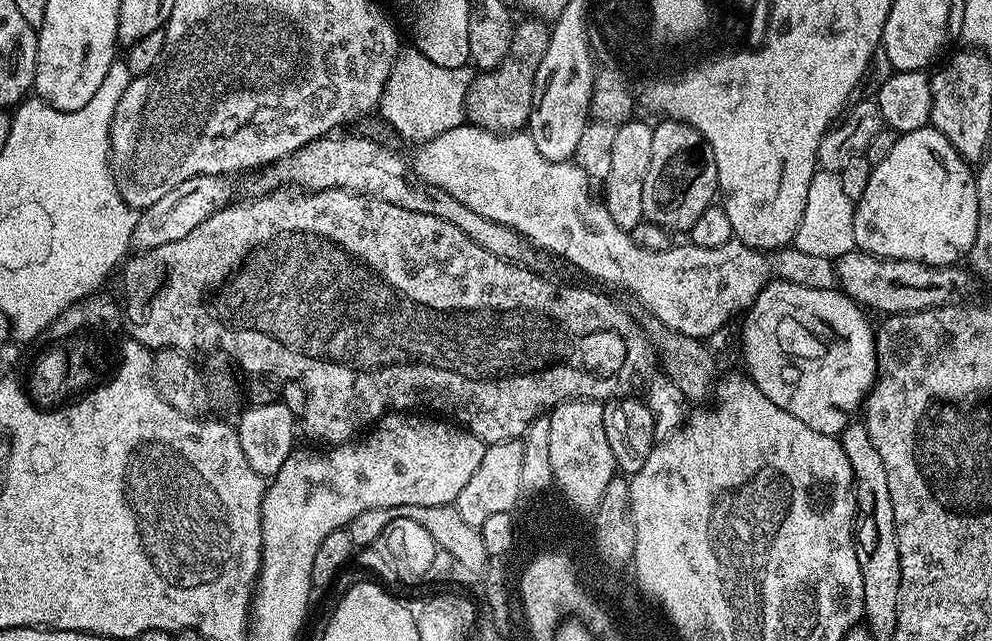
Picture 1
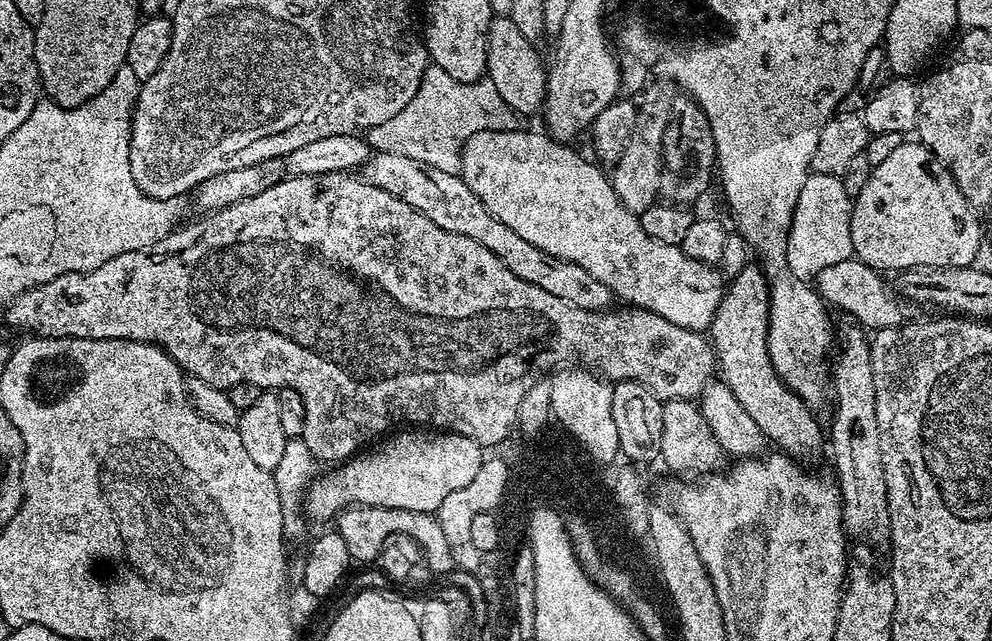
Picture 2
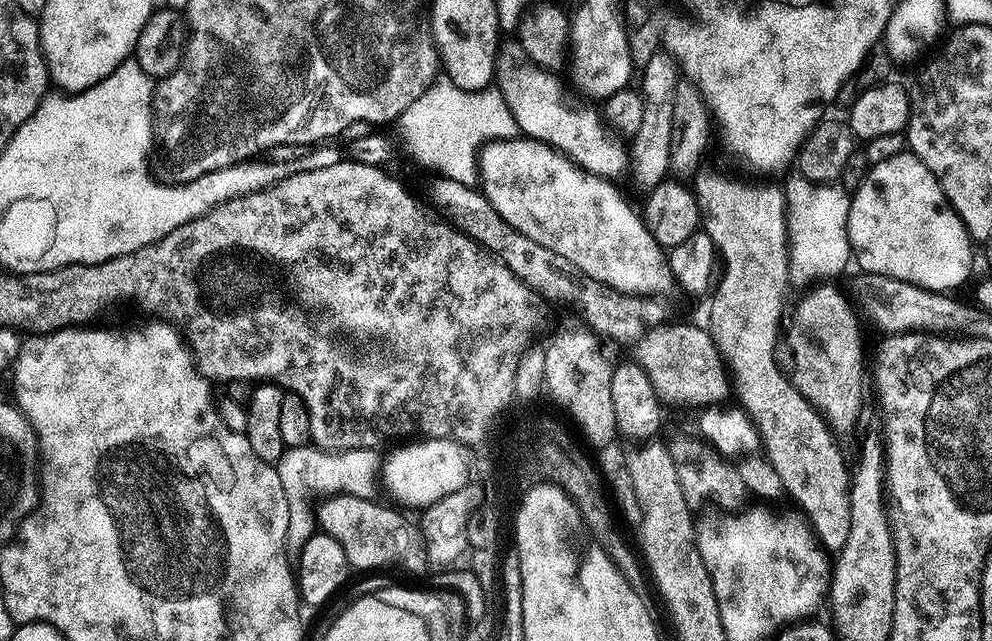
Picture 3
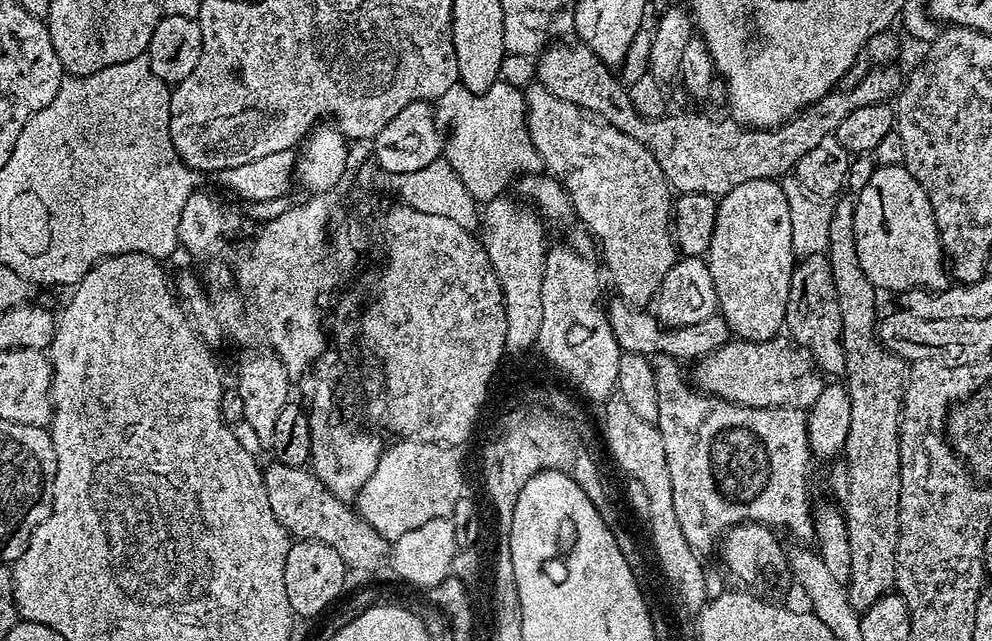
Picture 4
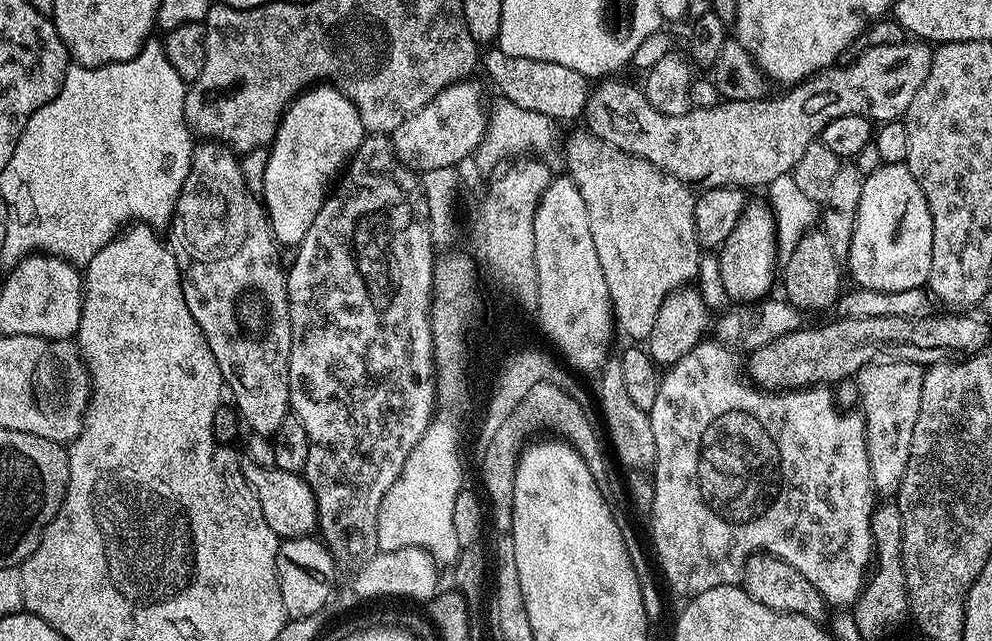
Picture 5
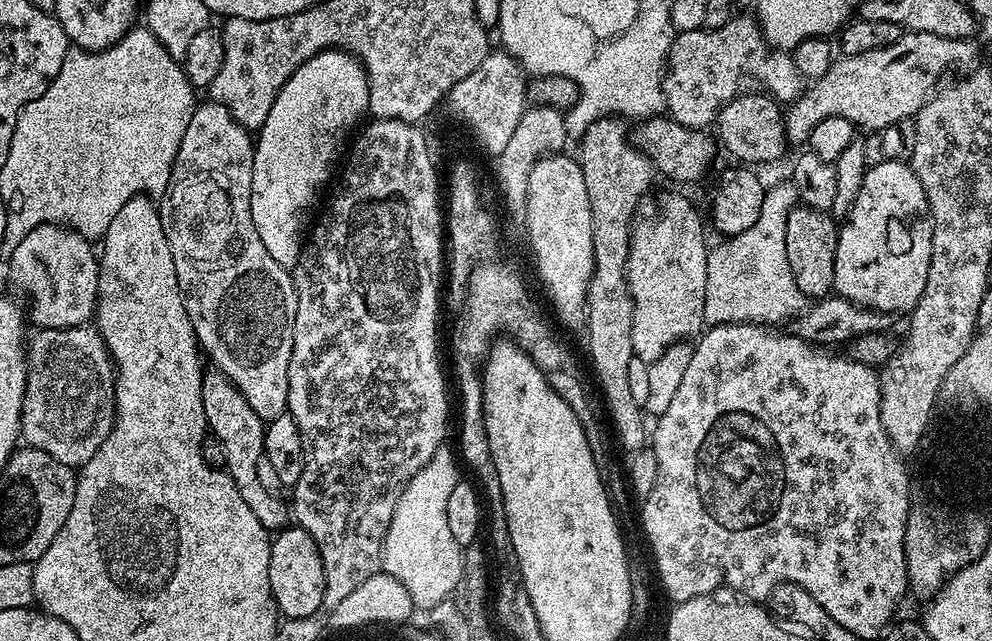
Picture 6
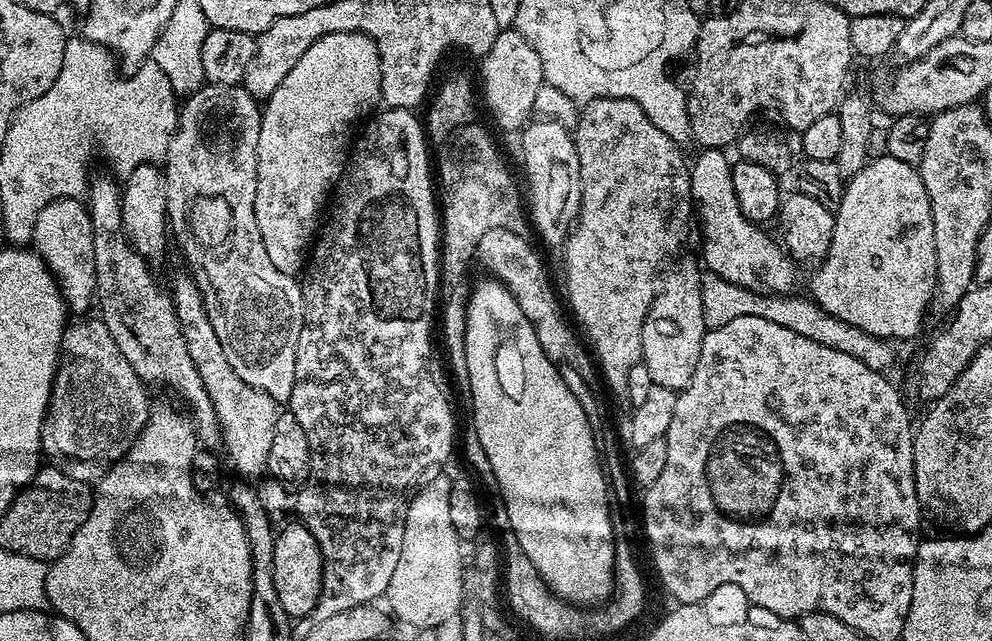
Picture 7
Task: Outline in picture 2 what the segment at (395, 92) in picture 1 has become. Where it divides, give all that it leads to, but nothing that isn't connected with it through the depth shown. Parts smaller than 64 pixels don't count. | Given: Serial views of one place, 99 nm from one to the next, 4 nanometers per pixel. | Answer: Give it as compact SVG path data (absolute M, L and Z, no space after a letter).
M429 66L424 71L424 77L414 98L410 98L407 106L398 110L398 114L394 114L394 118L386 118L386 122L367 129L366 139L372 152L403 154L405 158L426 162L426 166L438 166L438 170L459 173L460 150L471 136L479 132L506 132L515 129L517 127L516 120L518 120L517 113L512 111L509 104L502 102L502 94L498 94L494 82L490 82L487 78L481 78L469 84L463 84L450 78L450 74L446 74L446 70Z

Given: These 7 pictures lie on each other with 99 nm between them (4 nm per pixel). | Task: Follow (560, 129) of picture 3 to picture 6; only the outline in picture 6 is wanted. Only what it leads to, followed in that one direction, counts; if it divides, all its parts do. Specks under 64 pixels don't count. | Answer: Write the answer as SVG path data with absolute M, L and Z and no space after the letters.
M680 192L666 193L656 204L656 216L642 216L632 226L626 278L634 306L634 322L630 326L632 355L650 365L662 358L671 344L699 337L705 327L706 258L710 244L704 241L706 220Z

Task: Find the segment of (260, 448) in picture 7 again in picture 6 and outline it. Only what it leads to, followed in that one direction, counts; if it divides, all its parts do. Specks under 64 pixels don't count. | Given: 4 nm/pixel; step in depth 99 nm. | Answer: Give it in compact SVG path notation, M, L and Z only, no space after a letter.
M219 370L205 371L202 378L202 400L204 413L208 419L209 429L218 439L222 439L226 446L226 471L232 476L234 486L238 486L238 494L254 510L254 518L262 522L262 526L269 530L279 530L289 523L290 508L279 500L280 496L271 492L258 482L255 474L258 449L264 442L265 421L258 418L258 414L250 408L250 402L226 378L226 374Z

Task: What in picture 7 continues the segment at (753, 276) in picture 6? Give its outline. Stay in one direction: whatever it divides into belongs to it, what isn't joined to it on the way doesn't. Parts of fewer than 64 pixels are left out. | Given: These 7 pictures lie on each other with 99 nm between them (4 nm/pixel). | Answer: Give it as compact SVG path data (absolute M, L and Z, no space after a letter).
M711 274L701 279L700 285L705 329L726 326L726 322L734 318L757 316L766 318L769 322L778 322L778 326L793 337L810 338L814 342L822 342L822 346L842 350L842 354L854 354L854 358L866 362L866 366L876 372L887 373L888 367L896 360L896 352L891 348L893 345L885 337L866 334L866 330L858 330L858 326L850 326L850 322L842 322L826 314L811 298L803 300L797 294L761 294L750 288L740 288L737 284L723 280L721 276Z

